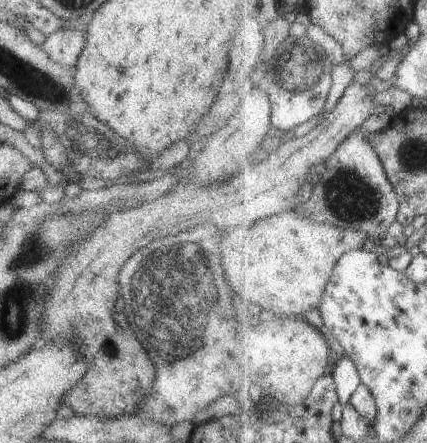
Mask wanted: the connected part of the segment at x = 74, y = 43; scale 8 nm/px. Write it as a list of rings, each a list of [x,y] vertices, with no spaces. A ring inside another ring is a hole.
[[[63,26],[54,33],[45,35],[39,46],[53,62],[73,68],[84,44],[85,31]]]

